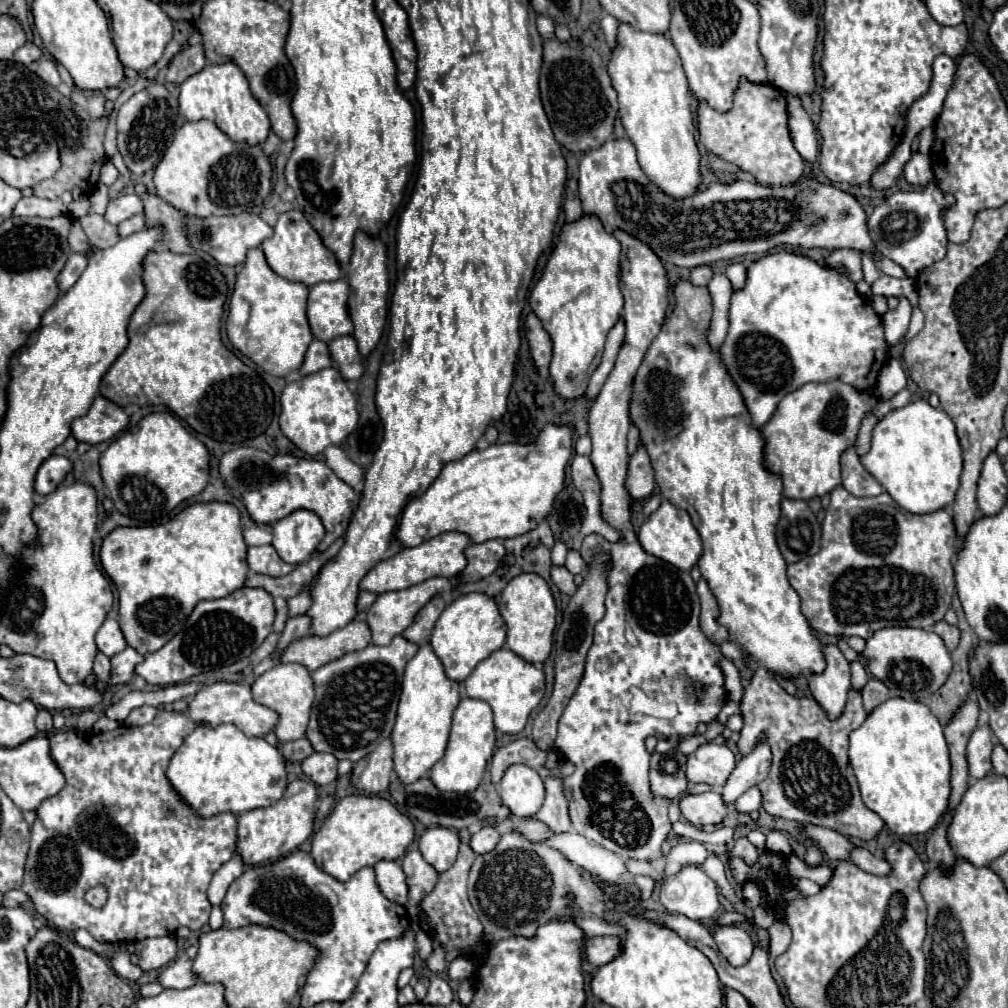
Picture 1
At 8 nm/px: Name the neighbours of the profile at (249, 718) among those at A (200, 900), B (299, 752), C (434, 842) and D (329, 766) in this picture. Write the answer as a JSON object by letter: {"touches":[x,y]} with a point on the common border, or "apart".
{"A":{"touches":[189,717]},"B":"apart","C":"apart","D":"apart"}

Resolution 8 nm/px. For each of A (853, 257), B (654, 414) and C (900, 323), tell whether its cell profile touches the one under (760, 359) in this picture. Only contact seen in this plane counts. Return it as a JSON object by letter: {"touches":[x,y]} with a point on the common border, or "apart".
{"A":{"touches":[849,278]},"B":{"touches":[739,390]},"C":{"touches":[883,330]}}

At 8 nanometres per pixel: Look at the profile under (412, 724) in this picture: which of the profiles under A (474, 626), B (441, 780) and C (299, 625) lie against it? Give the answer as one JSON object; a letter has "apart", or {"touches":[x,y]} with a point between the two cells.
{"A":{"touches":[443,664]},"B":{"touches":[448,736]},"C":"apart"}

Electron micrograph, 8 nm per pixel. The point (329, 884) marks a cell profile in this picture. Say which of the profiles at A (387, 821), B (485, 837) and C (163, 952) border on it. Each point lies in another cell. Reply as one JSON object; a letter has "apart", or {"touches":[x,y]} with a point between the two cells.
{"A":{"touches":[331,874]},"B":"apart","C":"apart"}

